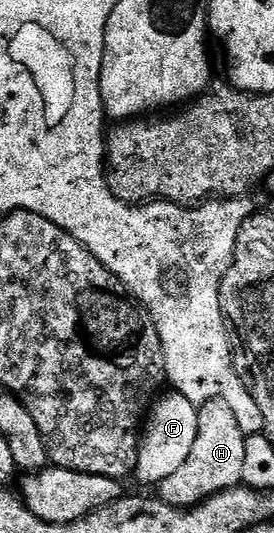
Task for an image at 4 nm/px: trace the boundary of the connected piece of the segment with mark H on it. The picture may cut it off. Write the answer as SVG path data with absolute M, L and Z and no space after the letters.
M210 401L200 405L197 443L193 443L193 451L189 451L189 459L181 463L181 468L159 482L157 486L159 500L174 505L176 509L189 509L203 504L221 491L240 488L243 485L247 439L248 434L241 431L237 415L233 415L229 403Z

